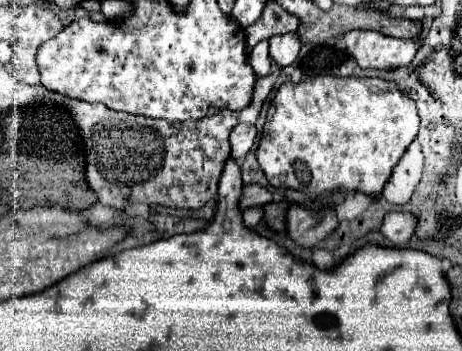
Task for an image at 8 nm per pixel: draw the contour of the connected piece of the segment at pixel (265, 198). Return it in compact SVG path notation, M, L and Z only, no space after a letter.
M243 185L243 195L239 199L239 209L251 207L251 205L267 205L273 201L273 195L269 189L265 189L263 185Z

